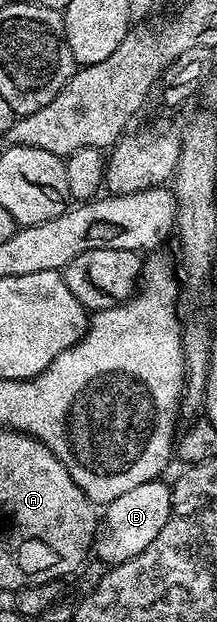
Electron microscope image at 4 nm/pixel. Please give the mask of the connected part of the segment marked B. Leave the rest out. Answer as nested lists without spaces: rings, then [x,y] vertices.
[[[156,478],[144,485],[136,485],[136,489],[116,497],[116,501],[105,504],[92,551],[95,556],[98,554],[106,565],[128,561],[144,553],[144,549],[148,549],[148,545],[156,541],[156,533],[164,529],[172,509],[171,488],[167,484],[165,487],[162,482],[161,478]]]

